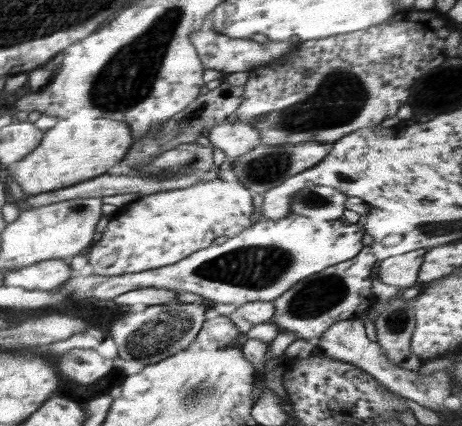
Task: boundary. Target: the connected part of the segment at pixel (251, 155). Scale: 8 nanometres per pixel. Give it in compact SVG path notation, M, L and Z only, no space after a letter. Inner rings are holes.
M308 142L301 144L280 144L280 145L259 145L254 147L252 150L249 150L246 154L237 157L234 162L229 164L234 164L234 166L225 166L226 173L229 178L239 182L242 186L245 186L250 192L251 195L260 196L272 188L276 188L279 184L282 184L283 180L289 178L289 176L294 176L299 172L304 172L309 168L312 168L315 164L321 162L321 160L330 152L331 144L330 143L316 143Z

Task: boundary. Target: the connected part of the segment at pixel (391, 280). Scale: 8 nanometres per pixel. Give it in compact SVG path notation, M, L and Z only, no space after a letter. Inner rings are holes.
M418 249L392 256L380 261L380 267L376 277L384 284L398 286L400 292L407 290L408 294L414 292L414 284L417 282L417 274L420 272L424 255L429 249Z

